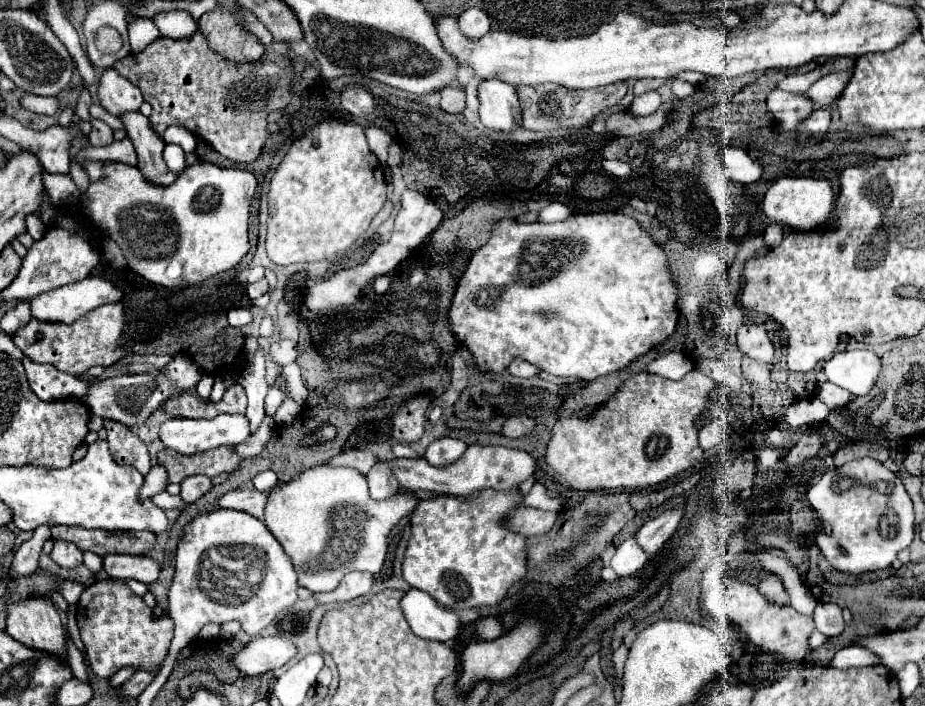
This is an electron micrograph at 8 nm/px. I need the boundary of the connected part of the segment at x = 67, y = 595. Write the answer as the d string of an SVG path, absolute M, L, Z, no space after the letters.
M64 581L64 583L60 585L60 593L64 595L64 599L66 599L70 605L78 603L82 591L84 591L84 587L82 587L80 583L74 583L74 581Z

